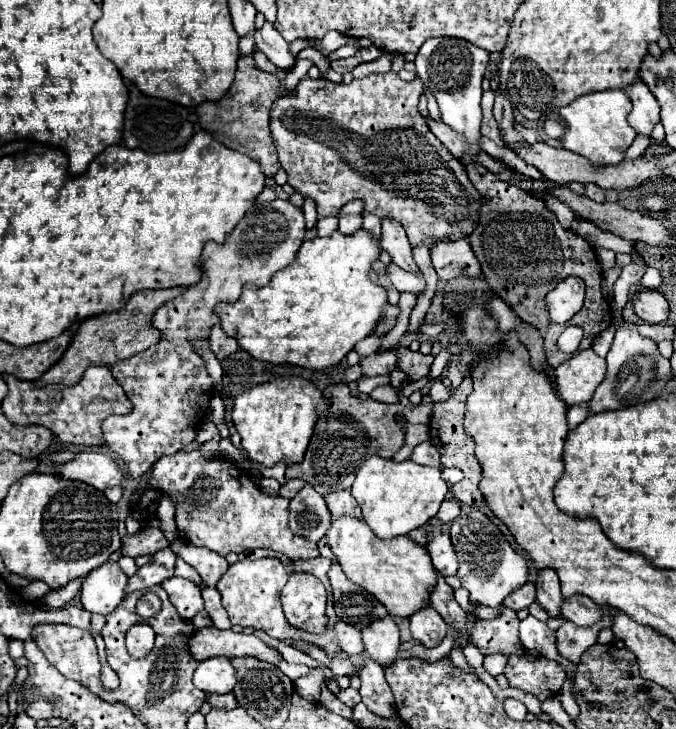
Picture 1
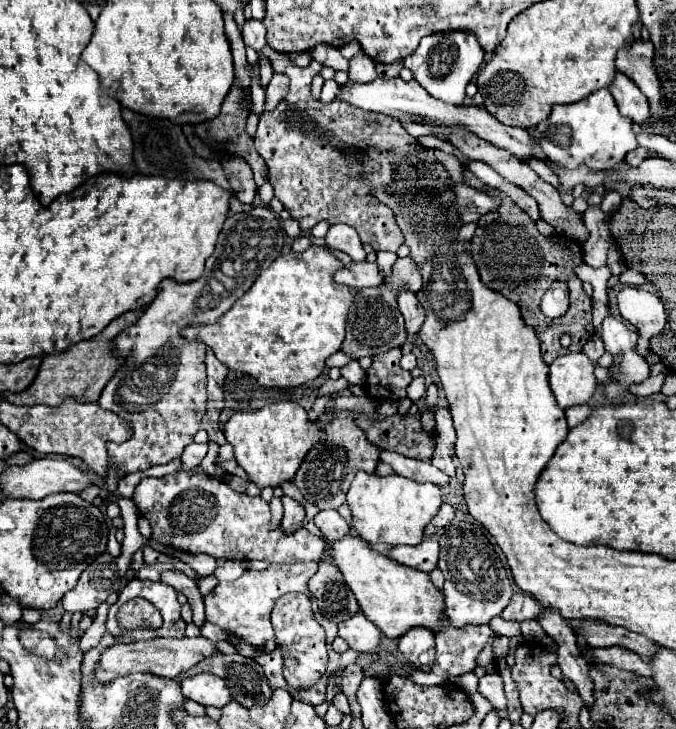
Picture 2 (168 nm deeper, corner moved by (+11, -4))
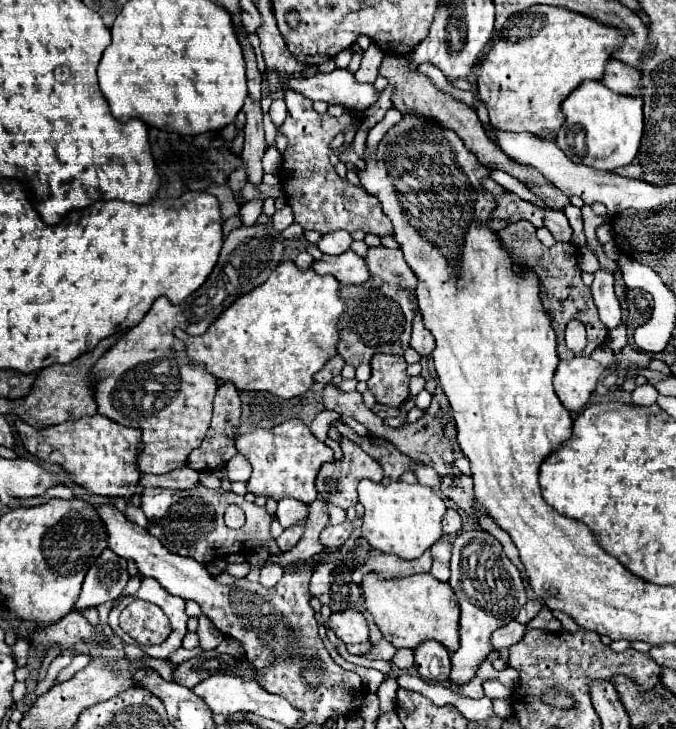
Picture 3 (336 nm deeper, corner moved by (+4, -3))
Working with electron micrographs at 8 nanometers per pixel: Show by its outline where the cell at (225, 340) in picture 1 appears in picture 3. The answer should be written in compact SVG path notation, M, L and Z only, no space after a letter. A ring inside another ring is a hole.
M219 383L215 401L213 401L213 421L211 421L211 427L209 427L201 447L189 455L189 463L187 465L193 467L193 469L199 469L199 471L211 471L211 469L227 465L227 461L237 453L233 439L237 435L235 427L239 425L239 417L241 417L241 401L239 401L237 387L233 383Z

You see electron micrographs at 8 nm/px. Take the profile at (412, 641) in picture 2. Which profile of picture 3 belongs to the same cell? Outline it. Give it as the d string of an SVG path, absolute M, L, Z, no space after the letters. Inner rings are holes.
M429 639L425 643L419 643L413 649L413 655L415 655L415 669L425 681L443 683L449 679L451 671L449 651L439 641Z

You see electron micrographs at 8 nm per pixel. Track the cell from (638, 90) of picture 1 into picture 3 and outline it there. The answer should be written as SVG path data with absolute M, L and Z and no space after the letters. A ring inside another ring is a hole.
M611 59L607 63L607 75L603 77L603 83L619 93L619 95L633 95L633 97L643 97L643 87L641 87L641 73L635 71L633 67L621 65L619 61Z

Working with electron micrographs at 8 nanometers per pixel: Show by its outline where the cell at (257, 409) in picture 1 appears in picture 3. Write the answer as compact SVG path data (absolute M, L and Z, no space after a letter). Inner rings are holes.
M287 419L273 429L253 427L249 433L235 435L235 447L253 467L247 491L253 495L273 497L275 501L293 497L303 503L311 503L317 499L315 475L323 463L333 461L333 449L319 441L301 419Z

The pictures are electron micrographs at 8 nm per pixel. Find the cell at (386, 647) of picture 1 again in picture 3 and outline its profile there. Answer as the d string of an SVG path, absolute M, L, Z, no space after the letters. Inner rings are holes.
M355 609L333 613L329 619L329 627L343 643L363 643L369 641L369 625L363 613Z

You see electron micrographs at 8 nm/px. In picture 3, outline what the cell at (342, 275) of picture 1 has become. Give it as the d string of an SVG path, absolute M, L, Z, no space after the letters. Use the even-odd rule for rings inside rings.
M283 261L263 287L237 299L205 335L191 337L183 329L175 329L175 337L187 345L189 359L207 365L217 381L231 381L239 391L271 391L283 399L299 397L313 385L315 373L337 355L337 323L345 311L339 287L333 275L319 275L313 267L299 269L293 261Z

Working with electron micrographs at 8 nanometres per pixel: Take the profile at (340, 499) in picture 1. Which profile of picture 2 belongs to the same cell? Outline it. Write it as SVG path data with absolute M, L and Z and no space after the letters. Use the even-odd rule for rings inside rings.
M322 510L316 514L314 522L320 528L322 536L326 538L326 542L336 542L340 540L340 536L350 532L348 522L338 514L338 510Z

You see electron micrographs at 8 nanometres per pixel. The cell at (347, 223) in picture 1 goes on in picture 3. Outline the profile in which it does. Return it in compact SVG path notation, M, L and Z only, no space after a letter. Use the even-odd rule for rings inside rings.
M333 231L321 237L321 241L317 243L317 247L327 253L327 255L339 255L343 251L347 251L353 243L353 237L349 231Z

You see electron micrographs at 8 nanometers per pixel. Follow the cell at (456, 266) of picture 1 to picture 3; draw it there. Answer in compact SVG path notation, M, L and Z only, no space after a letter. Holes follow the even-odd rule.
M371 247L365 259L371 271L371 279L357 287L341 287L341 293L347 299L347 309L339 321L341 341L337 345L337 353L343 355L343 359L353 367L369 363L375 353L403 355L403 351L409 347L415 301L413 291L417 287L417 277L407 265L401 251L393 251L387 247Z

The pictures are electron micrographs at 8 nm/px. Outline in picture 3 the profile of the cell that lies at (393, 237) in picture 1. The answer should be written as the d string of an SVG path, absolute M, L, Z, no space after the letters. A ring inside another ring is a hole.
M415 311L415 319L413 319L411 347L413 347L421 357L431 355L431 351L435 349L435 339L433 339L431 331L423 325L423 315L421 315L419 311Z

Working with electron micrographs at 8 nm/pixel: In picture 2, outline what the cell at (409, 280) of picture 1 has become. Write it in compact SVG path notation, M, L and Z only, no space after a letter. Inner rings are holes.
M352 262L350 266L336 270L334 278L338 280L338 284L344 284L348 288L378 286L382 282L378 264L370 264L370 262Z

